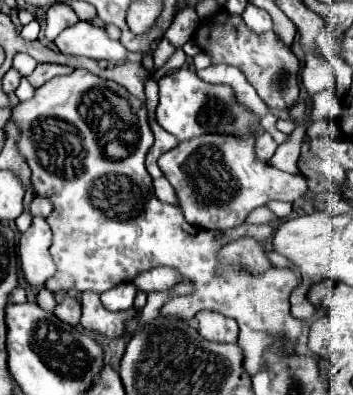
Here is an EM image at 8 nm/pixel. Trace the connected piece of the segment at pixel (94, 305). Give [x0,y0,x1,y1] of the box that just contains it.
[81,292,137,338]

